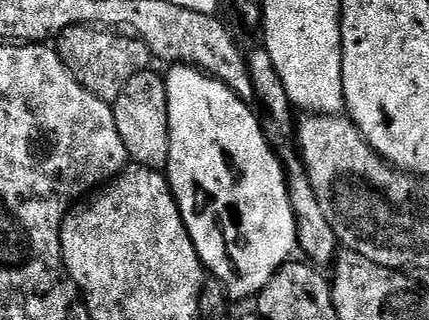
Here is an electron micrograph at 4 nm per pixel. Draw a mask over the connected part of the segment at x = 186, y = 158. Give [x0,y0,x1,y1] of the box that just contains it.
[164,65,298,300]

